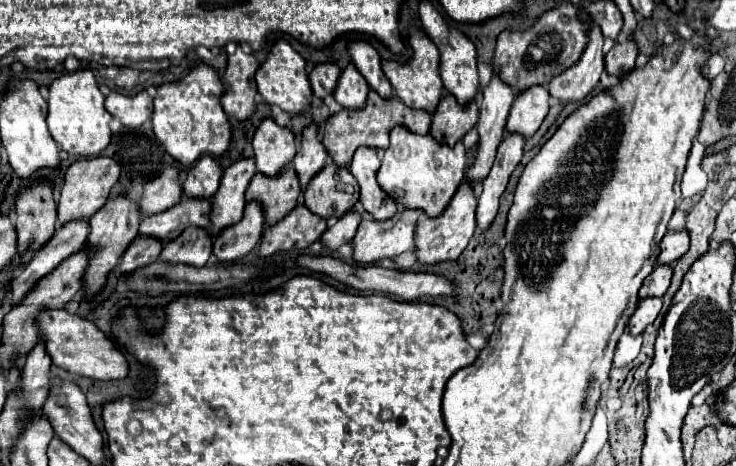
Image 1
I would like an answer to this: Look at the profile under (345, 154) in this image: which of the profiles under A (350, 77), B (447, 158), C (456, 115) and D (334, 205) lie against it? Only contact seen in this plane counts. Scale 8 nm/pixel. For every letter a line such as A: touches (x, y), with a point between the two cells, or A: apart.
A: touches (362, 107)
B: touches (406, 130)
C: touches (430, 123)
D: touches (337, 165)

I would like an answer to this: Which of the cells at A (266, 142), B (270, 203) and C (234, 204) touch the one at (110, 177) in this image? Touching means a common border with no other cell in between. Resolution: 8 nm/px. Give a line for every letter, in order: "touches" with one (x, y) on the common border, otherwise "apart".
A: apart
B: apart
C: apart

